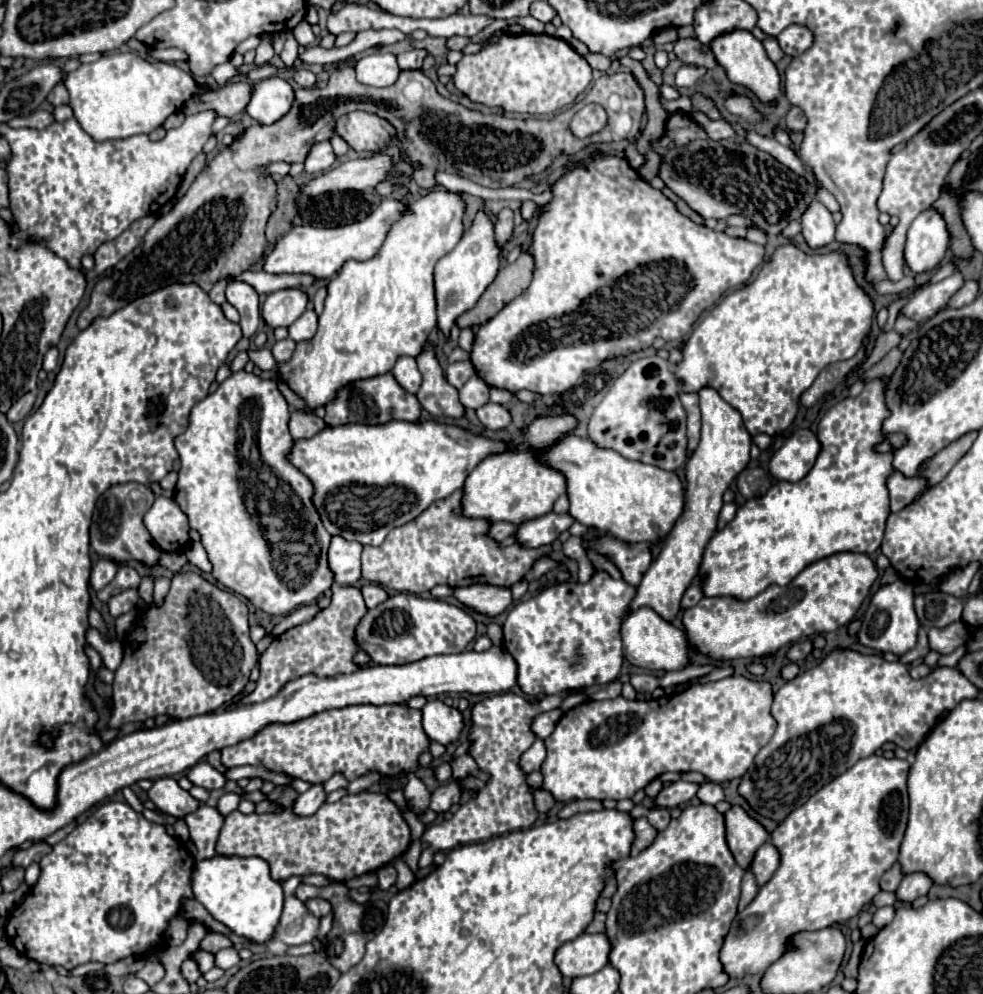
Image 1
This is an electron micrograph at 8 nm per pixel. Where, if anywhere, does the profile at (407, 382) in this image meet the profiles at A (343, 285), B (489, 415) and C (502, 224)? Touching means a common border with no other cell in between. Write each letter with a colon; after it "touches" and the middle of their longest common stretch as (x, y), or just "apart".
A: touches (399, 357)
B: apart
C: apart

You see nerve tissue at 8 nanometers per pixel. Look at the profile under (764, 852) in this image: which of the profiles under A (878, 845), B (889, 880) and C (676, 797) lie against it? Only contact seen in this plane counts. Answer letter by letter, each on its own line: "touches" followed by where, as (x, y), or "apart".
A: touches (777, 866)
B: apart
C: apart

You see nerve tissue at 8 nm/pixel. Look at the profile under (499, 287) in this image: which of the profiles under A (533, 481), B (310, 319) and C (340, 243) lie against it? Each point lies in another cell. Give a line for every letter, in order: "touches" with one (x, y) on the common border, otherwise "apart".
A: apart
B: apart
C: apart

